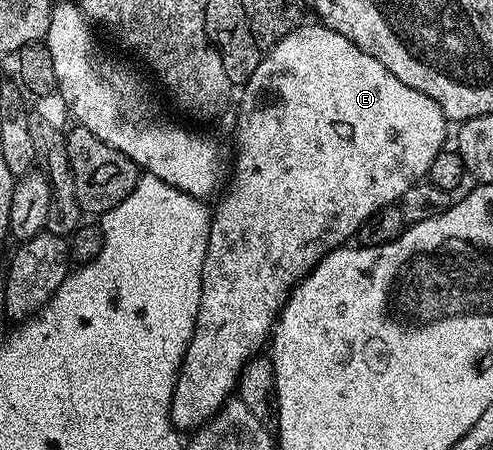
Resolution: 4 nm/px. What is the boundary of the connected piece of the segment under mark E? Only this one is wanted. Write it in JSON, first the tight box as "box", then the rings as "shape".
{"box":[171,24,448,431],"shape":[[[304,24],[298,26],[289,36],[285,36],[276,44],[270,47],[260,57],[257,64],[257,72],[249,76],[249,80],[241,87],[243,99],[239,102],[239,127],[235,130],[235,154],[233,150],[233,169],[229,174],[229,181],[222,191],[223,199],[219,207],[214,207],[211,216],[211,231],[207,241],[207,251],[203,261],[203,279],[201,280],[201,304],[197,312],[197,320],[193,328],[193,336],[189,340],[187,356],[184,358],[179,375],[175,381],[175,391],[171,401],[171,424],[176,431],[191,430],[195,422],[210,423],[210,420],[223,403],[236,393],[239,384],[239,374],[246,365],[248,359],[256,352],[262,351],[268,345],[271,331],[280,310],[287,302],[291,291],[299,285],[300,280],[311,271],[319,261],[331,250],[337,250],[348,240],[354,239],[359,233],[361,224],[373,216],[381,208],[398,203],[401,195],[410,188],[414,182],[427,178],[429,168],[433,160],[445,148],[443,142],[447,138],[448,119],[442,116],[431,118],[433,104],[425,92],[417,92],[417,88],[409,88],[409,84],[401,84],[381,60],[369,56],[361,48],[353,44],[341,32],[329,29],[322,24]]]}

